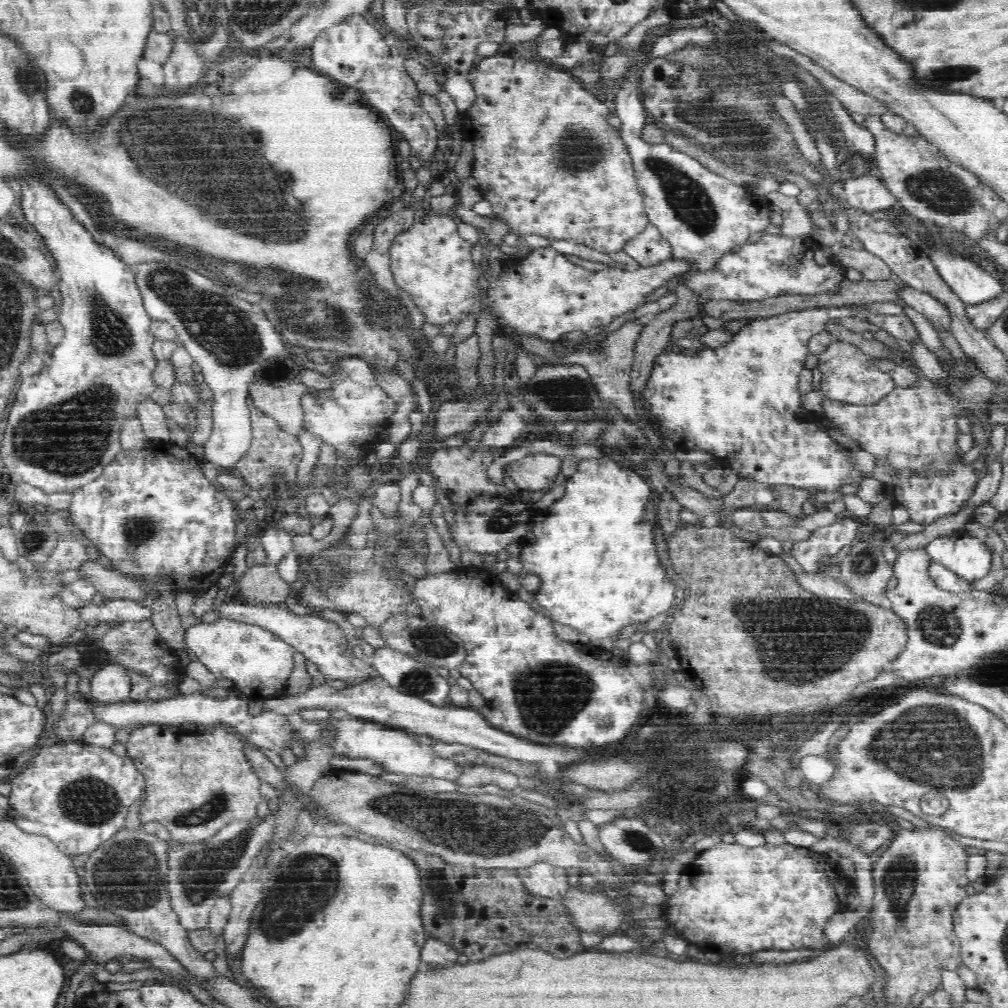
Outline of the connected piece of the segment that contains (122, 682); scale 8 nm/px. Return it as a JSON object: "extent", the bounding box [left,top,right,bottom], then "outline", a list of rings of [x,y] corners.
{"extent":[89,664,131,705],"outline":[[[106,664],[95,670],[90,677],[89,699],[100,705],[119,703],[130,699],[131,682],[125,668]]]}

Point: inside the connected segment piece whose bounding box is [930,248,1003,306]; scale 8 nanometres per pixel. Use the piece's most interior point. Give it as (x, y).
(972, 285)

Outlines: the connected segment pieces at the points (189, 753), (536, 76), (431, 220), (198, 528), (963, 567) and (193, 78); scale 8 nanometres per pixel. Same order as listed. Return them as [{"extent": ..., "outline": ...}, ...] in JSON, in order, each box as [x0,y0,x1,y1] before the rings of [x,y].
[{"extent":[125,724,263,843],"outline":[[[154,724],[147,725],[142,729],[135,729],[130,733],[129,737],[130,738],[128,738],[128,741],[125,744],[126,749],[128,750],[127,754],[130,756],[130,759],[134,759],[134,762],[137,763],[138,769],[144,772],[144,777],[146,778],[146,790],[144,791],[146,791],[147,797],[141,804],[138,813],[142,823],[145,824],[157,820],[169,829],[169,833],[173,840],[176,840],[179,843],[190,843],[202,842],[203,839],[211,838],[220,827],[226,826],[226,824],[231,822],[232,819],[251,819],[256,815],[256,808],[258,808],[258,803],[262,800],[260,787],[263,782],[249,764],[249,760],[246,759],[246,748],[244,748],[244,743],[242,743],[240,736],[238,736],[236,732],[218,726],[218,728],[209,728],[202,734],[186,734],[180,726],[172,727],[169,725]]]},{"extent":[461,54,649,254],"outline":[[[496,54],[479,59],[476,66],[471,68],[466,75],[475,90],[475,101],[462,113],[461,136],[473,144],[474,159],[471,176],[478,183],[477,188],[480,189],[482,196],[490,202],[494,218],[504,218],[511,228],[511,232],[522,238],[535,234],[546,239],[571,240],[606,254],[624,250],[628,239],[635,238],[647,226],[649,218],[644,210],[643,198],[638,190],[634,167],[630,153],[627,152],[626,143],[622,140],[620,131],[608,123],[612,113],[610,101],[587,92],[584,84],[575,79],[568,70],[560,70],[560,68],[554,70],[554,68],[544,66],[541,61],[515,60],[510,56]]]},{"extent":[390,212,484,327],"outline":[[[426,212],[410,230],[396,236],[390,248],[394,284],[410,296],[426,322],[441,327],[450,322],[460,324],[469,315],[482,318],[484,308],[479,296],[482,290],[478,285],[484,274],[472,261],[474,245],[459,236],[457,223],[452,214]]]},{"extent":[67,440,237,594],"outline":[[[148,440],[147,446],[144,450],[123,450],[121,448],[114,456],[110,463],[103,467],[102,474],[94,479],[94,482],[84,483],[83,486],[76,487],[71,492],[70,506],[67,508],[67,515],[69,520],[72,520],[72,525],[76,524],[88,538],[86,543],[92,544],[98,548],[103,556],[103,560],[109,566],[116,566],[120,568],[119,572],[126,572],[126,575],[133,576],[133,574],[142,574],[142,576],[156,576],[158,580],[162,578],[166,585],[175,593],[186,590],[199,594],[205,589],[210,588],[221,580],[226,567],[231,564],[232,554],[236,549],[235,542],[237,540],[234,535],[237,524],[235,524],[235,510],[234,503],[226,496],[224,492],[219,492],[215,489],[210,481],[204,477],[202,473],[202,461],[197,459],[192,453],[186,452],[184,448],[178,448],[174,444],[168,442],[158,442]]]},{"extent":[925,532,992,582],"outline":[[[967,532],[939,536],[925,546],[931,562],[943,564],[968,582],[984,578],[992,570],[992,551],[986,543]]]},{"extent":[163,30,204,91],"outline":[[[172,30],[168,33],[174,39],[174,44],[172,44],[170,54],[163,64],[165,78],[163,85],[172,91],[189,87],[194,90],[196,88],[194,84],[202,76],[204,60],[194,52],[194,48],[179,39],[179,36]]]}]

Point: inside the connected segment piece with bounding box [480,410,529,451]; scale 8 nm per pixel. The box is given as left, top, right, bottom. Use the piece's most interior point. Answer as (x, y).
(507, 429)

